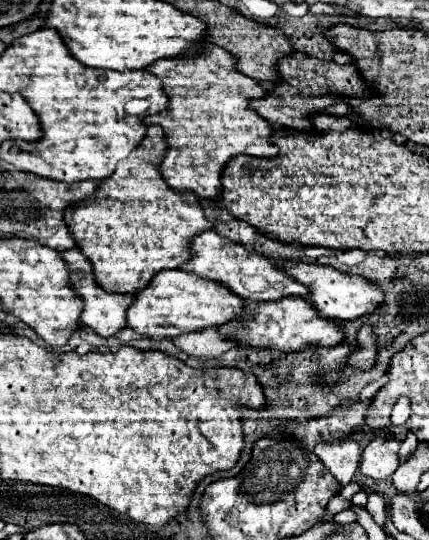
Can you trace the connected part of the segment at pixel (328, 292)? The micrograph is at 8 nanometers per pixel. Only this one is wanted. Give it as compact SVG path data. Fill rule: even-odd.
M281 260L279 266L293 280L297 280L309 290L307 300L313 304L319 316L325 316L331 320L353 320L363 314L371 314L373 308L383 298L383 292L369 280L355 274L343 274L331 266L317 266L317 264L305 264L305 262L293 262L293 260Z

